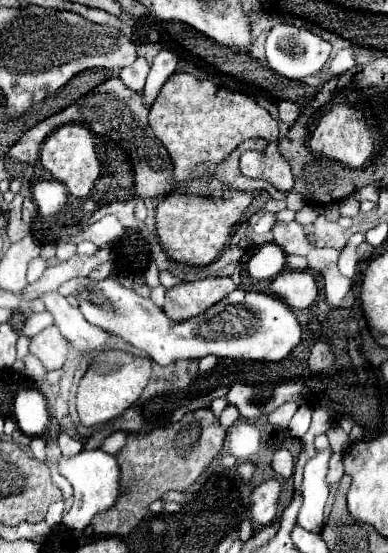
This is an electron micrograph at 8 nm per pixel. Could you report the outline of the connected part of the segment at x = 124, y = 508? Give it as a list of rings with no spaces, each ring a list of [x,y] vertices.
[[[198,409],[186,413],[180,421],[156,427],[142,437],[128,433],[126,445],[122,447],[122,451],[114,455],[122,473],[120,497],[110,509],[98,513],[92,519],[90,525],[94,533],[110,535],[110,537],[130,535],[138,527],[138,523],[148,515],[150,503],[162,499],[162,495],[170,489],[184,491],[198,481],[204,469],[220,453],[224,437],[226,433],[210,409]]]

